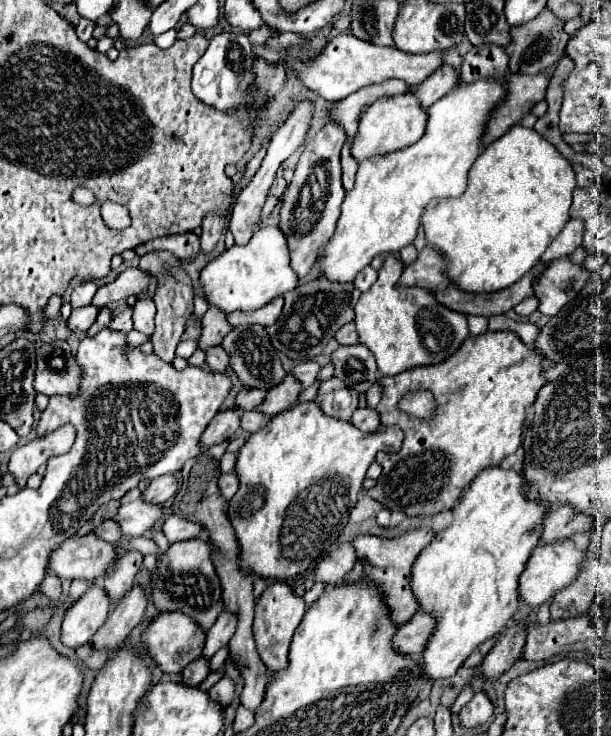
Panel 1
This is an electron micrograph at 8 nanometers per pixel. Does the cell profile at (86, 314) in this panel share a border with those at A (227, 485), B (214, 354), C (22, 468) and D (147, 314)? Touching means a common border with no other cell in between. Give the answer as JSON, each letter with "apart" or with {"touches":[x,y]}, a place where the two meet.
{"A":"apart","B":"apart","C":"apart","D":"apart"}

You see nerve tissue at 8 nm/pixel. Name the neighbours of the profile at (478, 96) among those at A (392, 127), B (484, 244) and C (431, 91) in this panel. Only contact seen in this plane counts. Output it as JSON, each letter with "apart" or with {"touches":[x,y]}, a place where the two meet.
{"A":{"touches":[404,146]},"B":{"touches":[452,196]},"C":{"touches":[443,95]}}

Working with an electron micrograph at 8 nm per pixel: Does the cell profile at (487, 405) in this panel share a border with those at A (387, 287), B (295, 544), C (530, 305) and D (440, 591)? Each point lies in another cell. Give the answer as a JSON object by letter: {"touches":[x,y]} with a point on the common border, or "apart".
{"A":{"touches":[426,364]},"B":{"touches":[400,444]},"C":"apart","D":{"touches":[473,481]}}

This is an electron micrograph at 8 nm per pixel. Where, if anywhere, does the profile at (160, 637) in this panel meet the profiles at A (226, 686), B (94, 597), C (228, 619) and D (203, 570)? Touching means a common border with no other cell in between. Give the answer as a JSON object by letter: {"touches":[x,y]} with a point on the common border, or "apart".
{"A":"apart","B":"apart","C":{"touches":[204,642]},"D":{"touches":[188,615]}}

